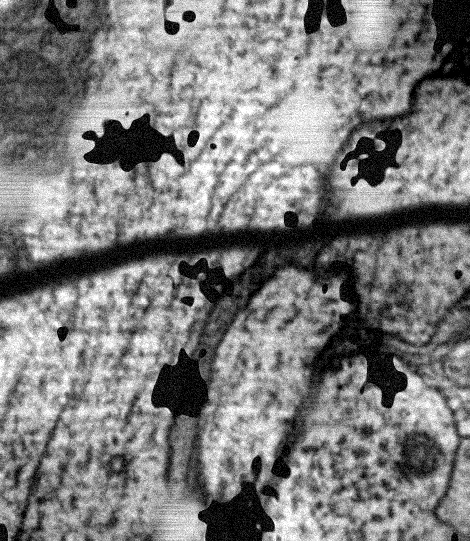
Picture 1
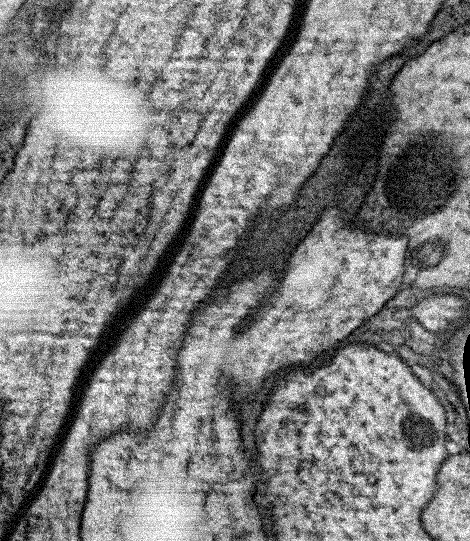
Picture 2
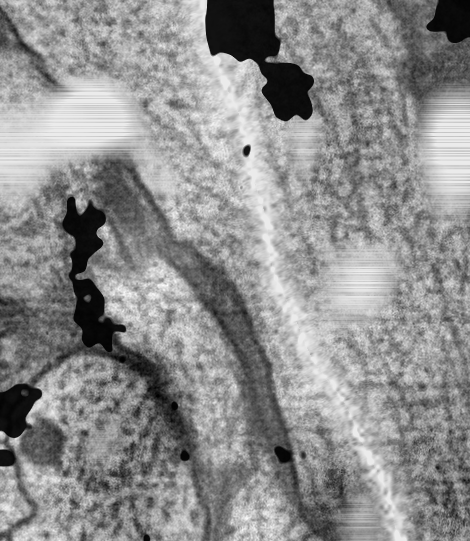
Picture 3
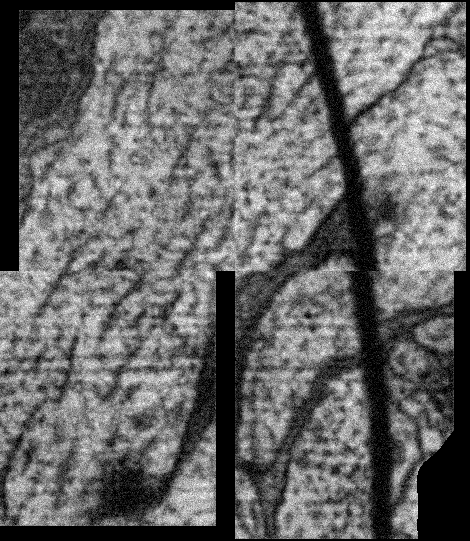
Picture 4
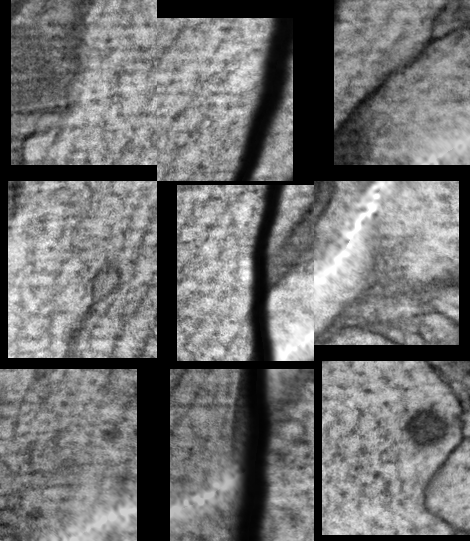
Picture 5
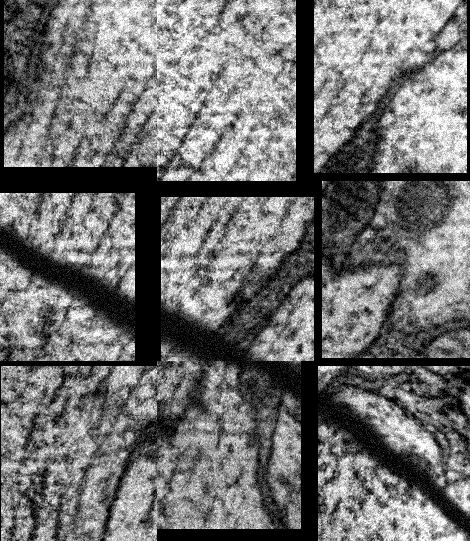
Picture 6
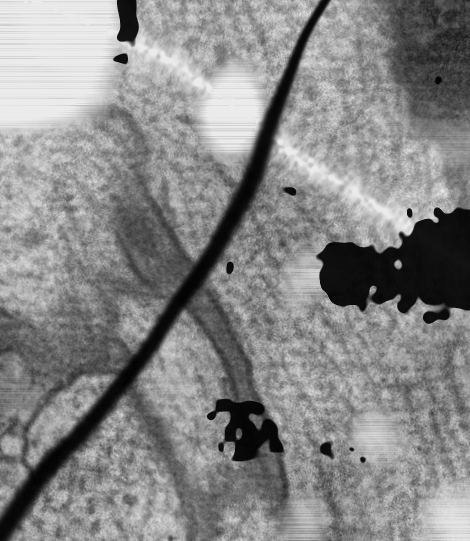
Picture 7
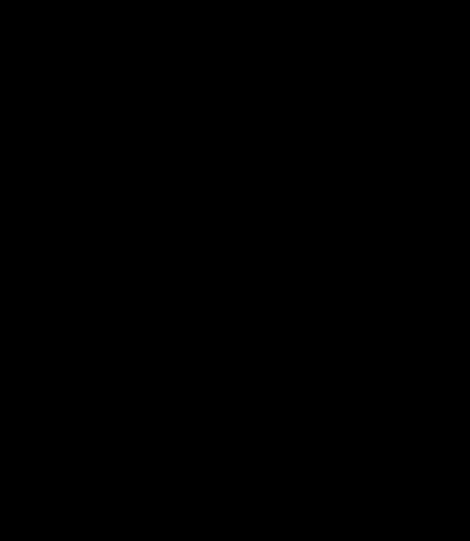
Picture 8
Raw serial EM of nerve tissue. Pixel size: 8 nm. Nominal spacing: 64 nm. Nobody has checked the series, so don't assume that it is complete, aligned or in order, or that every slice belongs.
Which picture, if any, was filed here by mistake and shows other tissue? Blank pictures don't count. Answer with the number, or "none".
none

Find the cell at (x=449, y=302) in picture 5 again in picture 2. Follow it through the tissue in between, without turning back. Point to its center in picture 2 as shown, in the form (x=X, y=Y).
(x=436, y=313)

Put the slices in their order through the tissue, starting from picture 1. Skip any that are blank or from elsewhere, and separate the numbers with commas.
1, 7, 3, 4, 5, 6, 2

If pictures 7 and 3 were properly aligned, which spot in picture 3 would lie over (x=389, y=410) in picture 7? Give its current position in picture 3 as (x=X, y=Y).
(x=407, y=429)

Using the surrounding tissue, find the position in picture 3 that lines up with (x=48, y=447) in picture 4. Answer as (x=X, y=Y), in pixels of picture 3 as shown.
(x=408, y=474)

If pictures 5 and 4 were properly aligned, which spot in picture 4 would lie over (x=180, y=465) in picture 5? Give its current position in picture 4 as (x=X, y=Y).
(x=132, y=425)

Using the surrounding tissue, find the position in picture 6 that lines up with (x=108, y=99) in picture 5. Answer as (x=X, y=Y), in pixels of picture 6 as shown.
(x=73, y=105)

